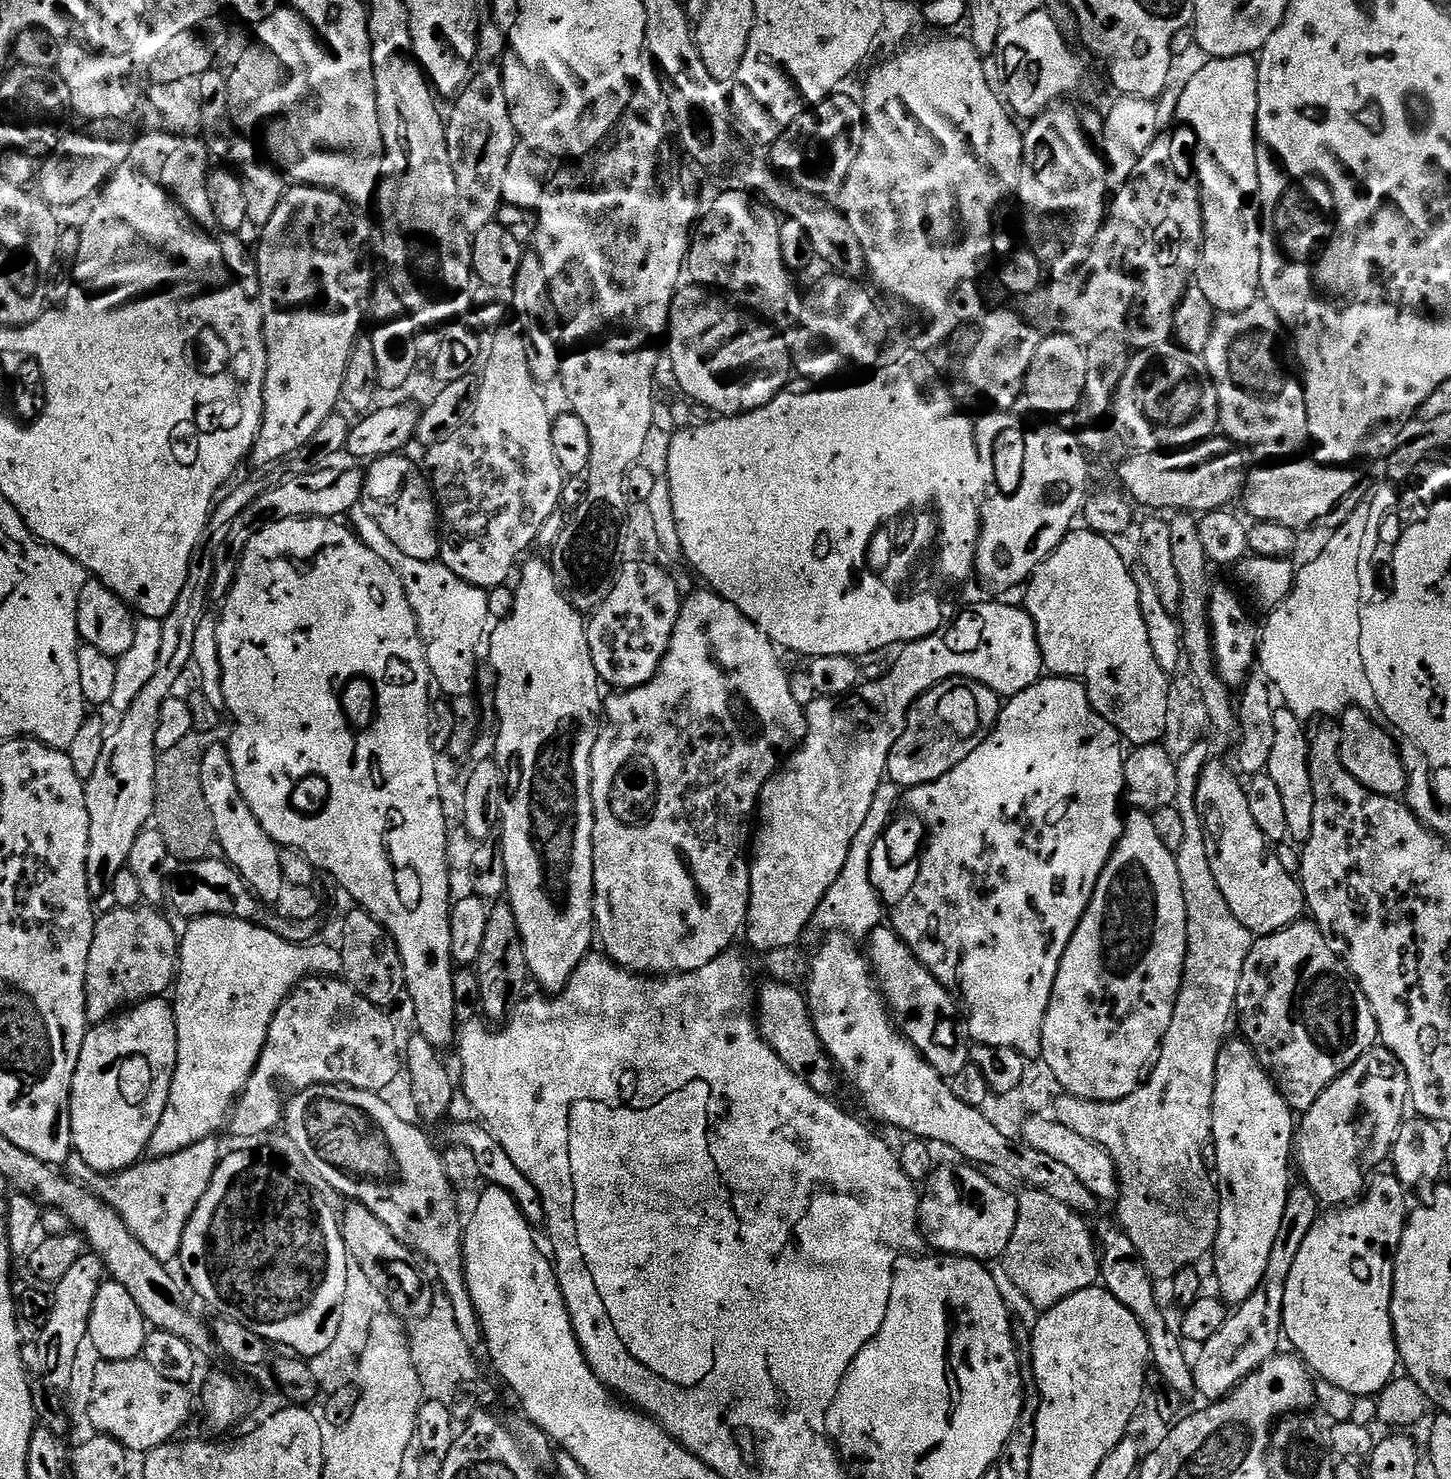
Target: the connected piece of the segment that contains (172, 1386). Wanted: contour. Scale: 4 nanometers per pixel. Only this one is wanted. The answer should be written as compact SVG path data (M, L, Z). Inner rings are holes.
M142 1358L135 1360L106 1360L95 1371L93 1396L89 1402L89 1421L93 1423L101 1436L114 1438L128 1449L129 1453L147 1454L153 1448L161 1448L169 1443L180 1432L180 1427L192 1416L192 1392L188 1384L170 1382L170 1378L162 1378L150 1362Z

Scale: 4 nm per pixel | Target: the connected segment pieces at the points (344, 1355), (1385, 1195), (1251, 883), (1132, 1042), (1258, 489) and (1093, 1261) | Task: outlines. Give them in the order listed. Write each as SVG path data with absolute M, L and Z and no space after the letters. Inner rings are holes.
M348 1254L344 1258L345 1261L345 1282L344 1292L345 1297L342 1302L342 1321L338 1326L337 1337L322 1352L309 1359L311 1373L317 1387L326 1394L332 1393L344 1385L349 1383L350 1378L347 1378L344 1370L346 1362L357 1359L364 1352L368 1345L369 1338L372 1335L372 1325L376 1317L376 1312L385 1305L384 1289L372 1277L369 1276L367 1269L360 1263L359 1257Z
M1395 1174L1376 1176L1373 1180L1371 1177L1366 1191L1358 1200L1349 1203L1347 1206L1325 1211L1317 1219L1316 1225L1310 1230L1310 1234L1306 1234L1306 1242L1302 1242L1302 1250L1298 1250L1298 1258L1294 1258L1294 1266L1291 1268L1290 1278L1286 1282L1283 1335L1286 1337L1287 1343L1289 1340L1296 1347L1293 1348L1295 1355L1299 1356L1320 1380L1325 1380L1344 1391L1348 1391L1355 1398L1361 1398L1361 1396L1375 1398L1379 1396L1380 1391L1393 1380L1398 1372L1396 1335L1392 1333L1392 1283L1394 1282L1396 1252L1400 1249L1404 1226L1407 1224L1410 1215L1410 1203L1408 1204L1404 1195L1406 1195L1405 1186Z
M1209 759L1202 770L1198 790L1196 791L1196 809L1204 824L1206 838L1206 854L1210 858L1210 866L1214 870L1214 879L1218 882L1218 890L1222 890L1222 898L1226 898L1226 906L1234 913L1234 918L1246 926L1257 937L1269 936L1271 932L1281 932L1305 915L1304 889L1295 875L1287 873L1282 868L1277 853L1270 847L1269 840L1263 836L1262 830L1254 822L1247 802L1247 791L1235 771L1231 772L1222 761Z
M1139 810L1127 813L1124 821L1124 833L1116 844L1115 851L1108 859L1108 865L1098 878L1098 886L1092 895L1090 906L1078 922L1078 930L1074 930L1074 938L1066 946L1066 954L1060 963L1058 978L1054 982L1054 990L1050 998L1050 1006L1046 1010L1046 1018L1042 1022L1042 1046L1040 1056L1058 1078L1061 1089L1067 1095L1082 1100L1121 1100L1134 1094L1151 1069L1155 1059L1160 1055L1160 1043L1164 1040L1166 1030L1170 1030L1170 1018L1174 1018L1174 1006L1178 1002L1178 994L1184 977L1184 967L1188 957L1188 939L1186 938L1186 898L1182 898L1182 878L1178 878L1178 866L1175 855L1166 846L1162 846L1162 838L1154 831L1151 815Z
M1293 459L1291 462L1272 462L1269 468L1256 468L1247 473L1242 505L1256 522L1269 520L1291 528L1297 534L1303 534L1307 528L1328 528L1335 530L1348 520L1348 516L1360 505L1362 493L1359 492L1360 476L1352 466L1325 466L1313 462L1311 459Z
M1024 1188L1021 1193L1016 1196L1018 1222L1002 1263L1013 1286L1036 1310L1047 1310L1100 1280L1098 1244L1094 1232L1088 1229L1089 1221L1070 1206L1058 1202L1058 1198L1050 1198L1050 1194L1037 1188Z

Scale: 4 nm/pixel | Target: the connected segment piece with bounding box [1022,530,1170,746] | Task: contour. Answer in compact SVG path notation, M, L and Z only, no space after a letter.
M1091 530L1083 531L1069 532L1051 556L1037 566L1026 584L1028 593L1022 604L1036 627L1044 667L1053 677L1081 681L1094 711L1110 721L1129 745L1161 743L1169 730L1170 676L1158 666L1158 658L1154 658L1136 577L1109 537Z

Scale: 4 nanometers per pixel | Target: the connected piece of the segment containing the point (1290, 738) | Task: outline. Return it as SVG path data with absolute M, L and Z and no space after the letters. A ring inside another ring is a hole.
M1283 706L1276 708L1274 714L1274 751L1270 754L1270 762L1266 773L1274 780L1278 786L1279 793L1282 794L1283 808L1286 810L1286 819L1288 825L1288 835L1297 845L1304 845L1310 838L1310 830L1314 826L1314 786L1310 782L1310 770L1308 769L1308 742L1309 733L1306 731L1305 721L1294 715L1289 708Z

